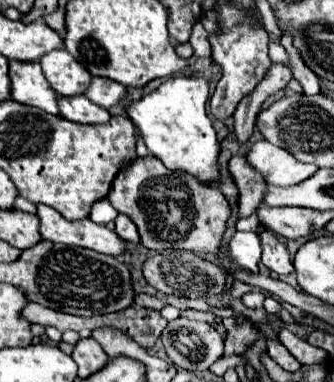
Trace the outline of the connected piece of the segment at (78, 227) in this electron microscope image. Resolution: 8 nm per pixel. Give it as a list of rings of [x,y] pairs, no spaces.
[[[37,205],[37,217],[41,221],[41,235],[47,241],[85,247],[111,257],[125,253],[125,243],[117,237],[117,233],[105,225],[93,223],[91,219],[67,221],[61,213],[45,205]]]

